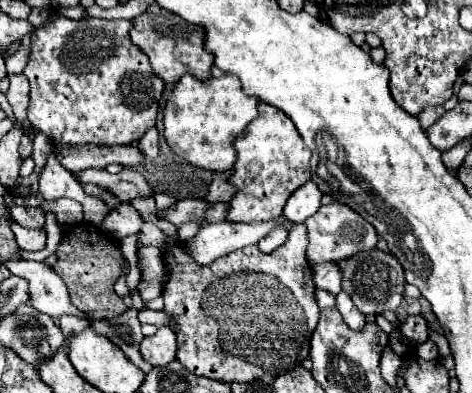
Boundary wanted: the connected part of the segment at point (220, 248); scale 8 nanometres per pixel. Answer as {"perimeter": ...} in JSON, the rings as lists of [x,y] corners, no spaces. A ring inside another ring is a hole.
{"perimeter":[[[283,216],[275,220],[275,224],[205,224],[191,240],[185,242],[185,248],[197,264],[211,264],[239,248],[257,244],[281,222],[285,222]]]}

